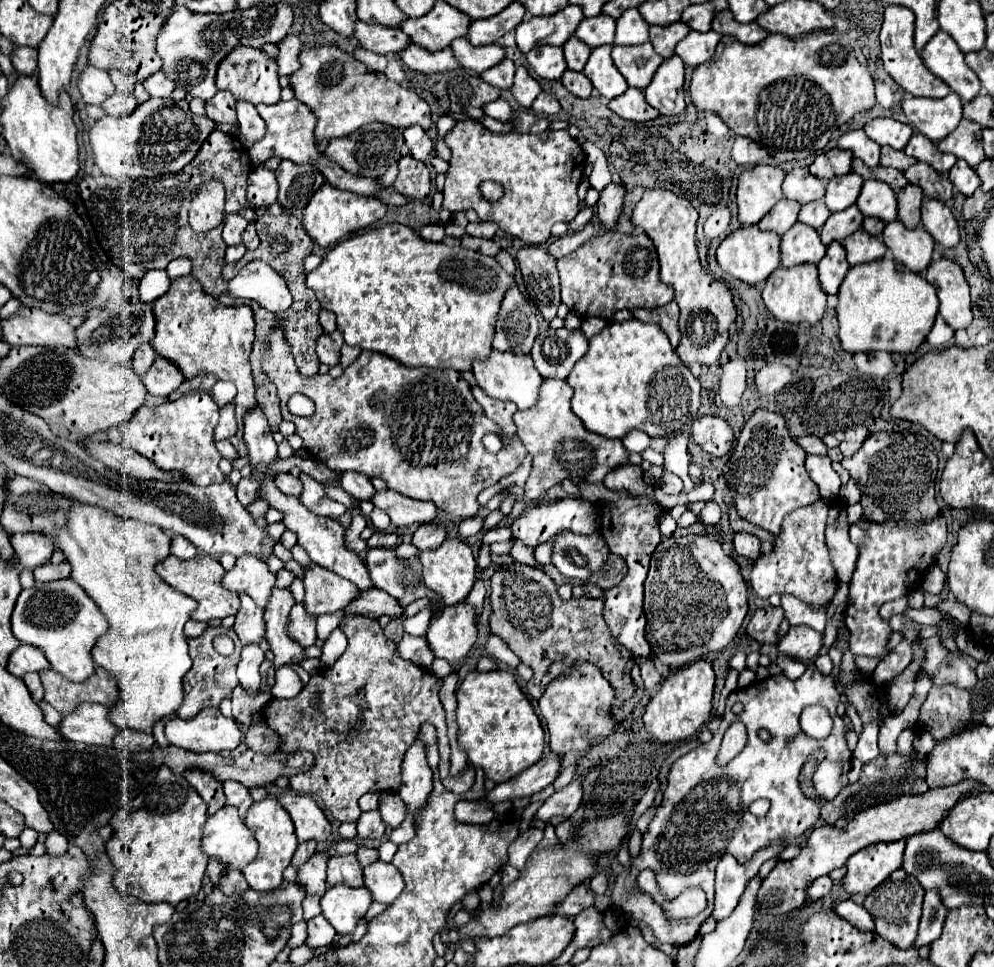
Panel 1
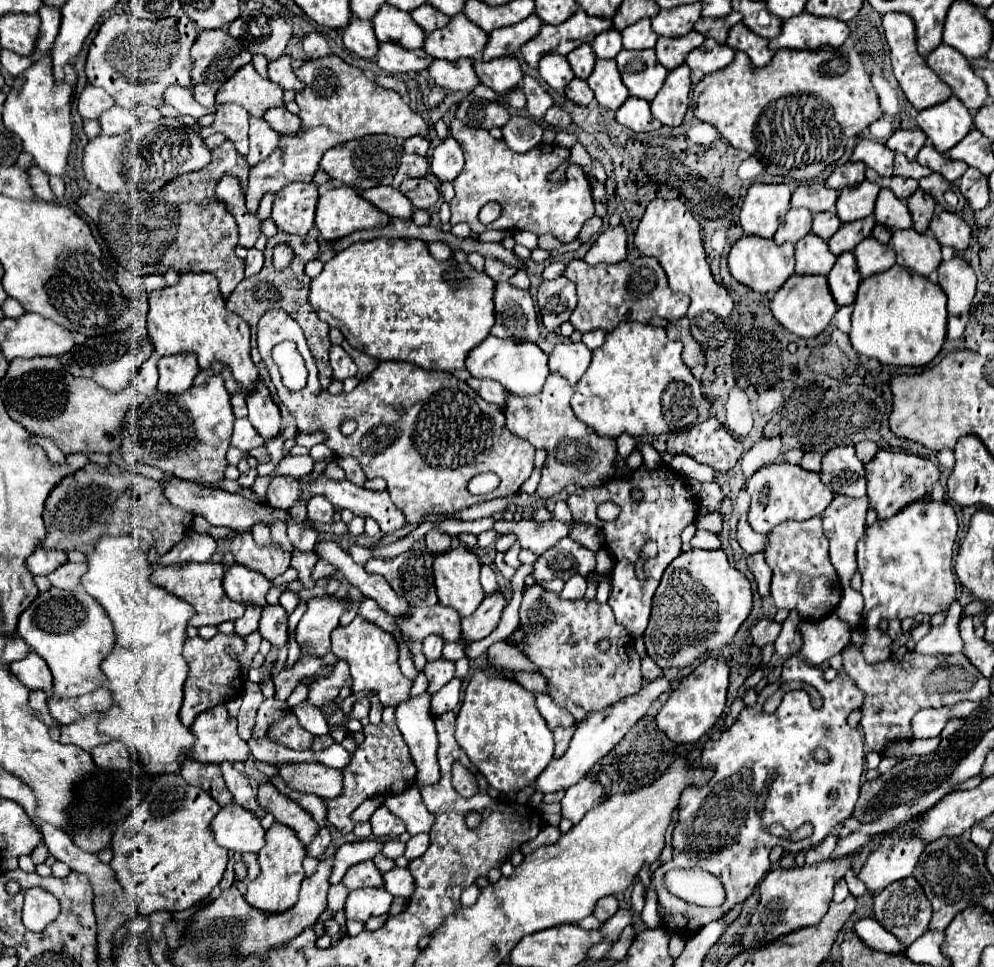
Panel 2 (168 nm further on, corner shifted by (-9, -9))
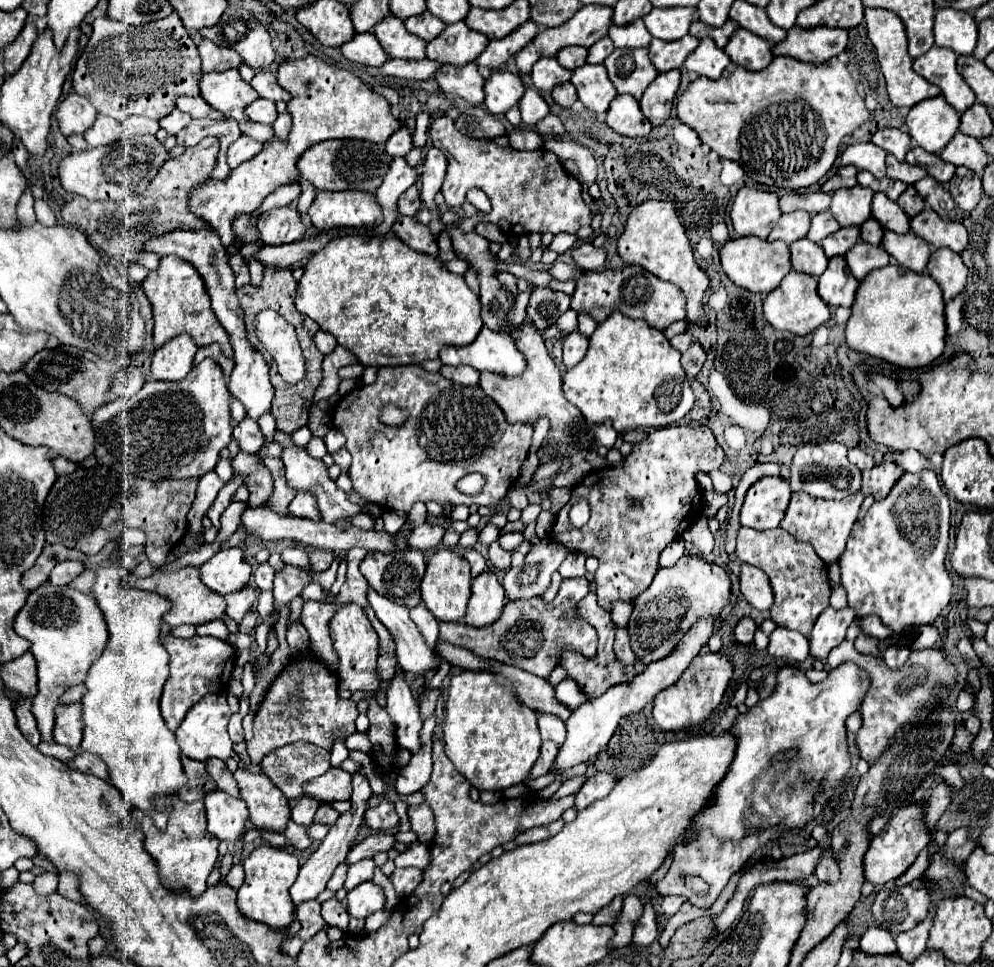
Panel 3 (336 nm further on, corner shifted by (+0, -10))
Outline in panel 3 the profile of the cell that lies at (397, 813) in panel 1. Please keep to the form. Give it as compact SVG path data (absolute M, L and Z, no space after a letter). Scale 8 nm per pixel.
M426 803L418 807L410 807L408 815L410 815L412 831L418 833L418 839L422 843L430 843L434 839L434 813L430 811L430 807L426 807Z

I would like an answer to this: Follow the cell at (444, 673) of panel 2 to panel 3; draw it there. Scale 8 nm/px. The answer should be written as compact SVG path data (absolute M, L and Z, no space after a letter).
M438 689L426 693L426 697L424 697L422 703L420 703L420 715L422 715L422 721L426 721L426 719L434 713L436 703L438 703L438 697L440 697L440 691L438 691Z

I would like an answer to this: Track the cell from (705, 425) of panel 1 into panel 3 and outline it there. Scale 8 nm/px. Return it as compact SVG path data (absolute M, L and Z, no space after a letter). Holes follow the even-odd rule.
M664 427L650 431L644 441L634 443L632 453L624 457L622 465L590 471L572 487L572 497L556 515L550 537L570 547L570 551L600 561L594 583L598 603L606 611L618 599L632 601L650 587L662 549L680 537L696 517L702 517L704 499L696 475L710 473L722 463L724 451L718 447L710 427ZM578 497L584 497L592 509L588 523L580 529L568 521L568 511Z

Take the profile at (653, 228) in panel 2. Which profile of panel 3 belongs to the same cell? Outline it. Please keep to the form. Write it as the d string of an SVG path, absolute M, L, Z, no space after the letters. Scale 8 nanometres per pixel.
M646 201L638 207L634 207L628 215L628 221L624 225L624 233L618 237L616 243L618 255L630 263L640 265L642 269L654 273L662 281L674 283L684 295L686 295L686 311L690 323L706 323L706 313L702 307L704 291L708 289L708 277L694 261L692 245L686 237L686 231L682 223L678 221L676 209L672 203L666 201Z

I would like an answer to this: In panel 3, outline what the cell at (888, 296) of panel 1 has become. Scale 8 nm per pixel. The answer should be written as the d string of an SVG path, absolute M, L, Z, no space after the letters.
M886 265L872 271L858 287L852 315L846 325L850 349L884 359L898 367L926 367L942 355L946 345L944 299L940 285L924 273L914 273L902 265Z

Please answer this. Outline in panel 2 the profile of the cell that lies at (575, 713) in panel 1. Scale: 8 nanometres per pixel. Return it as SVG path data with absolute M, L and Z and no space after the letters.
M575 724L569 726L569 728L563 728L563 726L553 728L553 734L555 734L555 758L559 758L559 756L565 754L565 750L567 750L567 746L571 742L571 736L575 732L575 728L577 728Z

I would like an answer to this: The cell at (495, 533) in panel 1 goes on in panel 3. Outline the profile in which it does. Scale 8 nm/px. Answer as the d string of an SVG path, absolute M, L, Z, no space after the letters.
M486 523L486 525L480 529L480 533L478 533L478 541L484 543L484 545L490 545L490 543L496 541L498 537L500 537L500 527L496 527L496 525L492 525L492 523Z

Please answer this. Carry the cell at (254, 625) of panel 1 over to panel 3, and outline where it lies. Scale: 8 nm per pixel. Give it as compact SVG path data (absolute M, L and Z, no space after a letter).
M242 587L242 591L224 595L224 599L226 599L226 613L238 623L242 621L244 613L252 609L254 601L258 599L258 591L254 587Z

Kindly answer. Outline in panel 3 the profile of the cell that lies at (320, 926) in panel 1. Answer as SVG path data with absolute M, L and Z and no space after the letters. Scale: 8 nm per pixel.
M330 899L326 903L322 903L322 917L324 921L330 925L330 927L338 927L340 931L348 931L348 921L350 921L350 915L346 911L346 907L338 901L338 899Z

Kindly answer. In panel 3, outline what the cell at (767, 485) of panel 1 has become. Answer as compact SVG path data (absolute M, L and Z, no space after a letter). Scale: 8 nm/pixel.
M780 477L760 479L746 493L746 501L740 513L742 525L758 529L758 531L778 527L788 507L790 495L792 491L788 481Z

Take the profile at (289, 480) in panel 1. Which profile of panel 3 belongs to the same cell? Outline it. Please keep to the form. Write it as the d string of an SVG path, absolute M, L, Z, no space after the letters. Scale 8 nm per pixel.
M240 451L232 459L232 469L234 469L234 475L238 475L250 491L248 505L250 507L266 505L266 501L270 499L272 489L274 489L274 481L272 481L272 475L270 475L268 467L262 465L256 455Z

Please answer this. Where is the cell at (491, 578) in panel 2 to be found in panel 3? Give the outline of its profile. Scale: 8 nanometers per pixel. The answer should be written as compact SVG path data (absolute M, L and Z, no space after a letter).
M468 549L466 555L464 555L464 559L466 559L466 561L470 563L470 567L472 567L472 577L480 575L480 573L486 569L486 559L484 559L476 549Z

